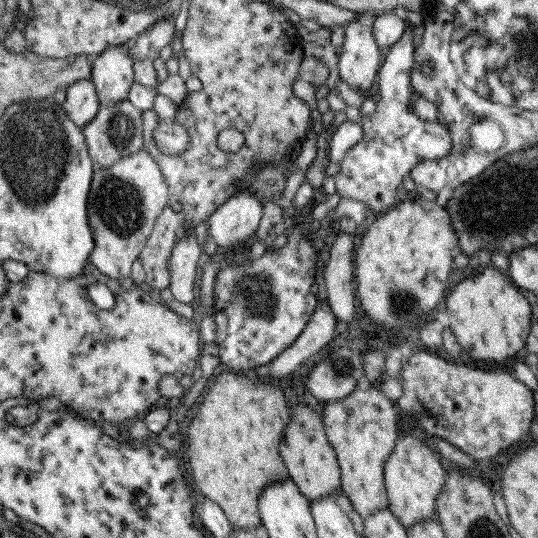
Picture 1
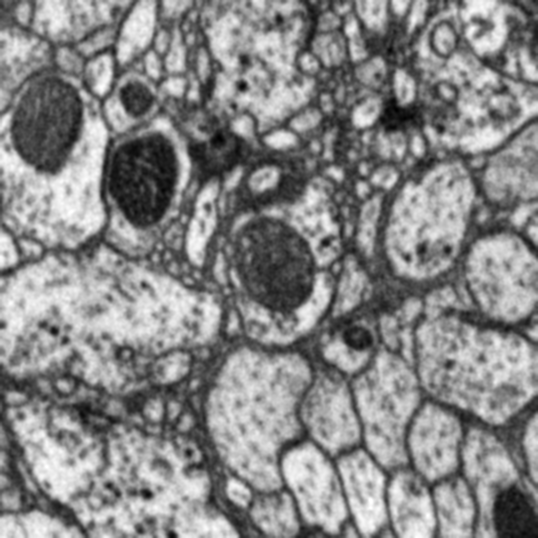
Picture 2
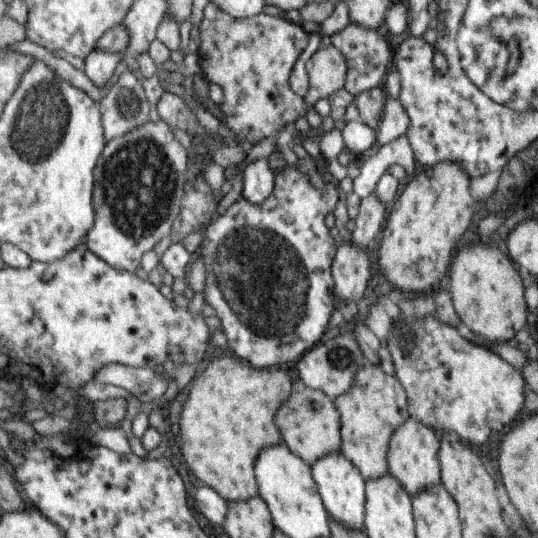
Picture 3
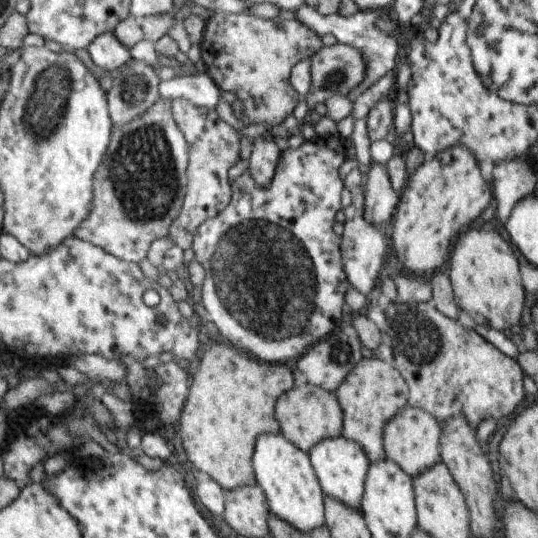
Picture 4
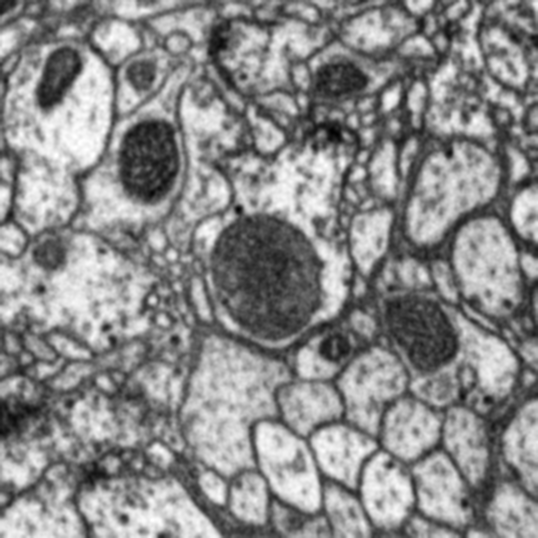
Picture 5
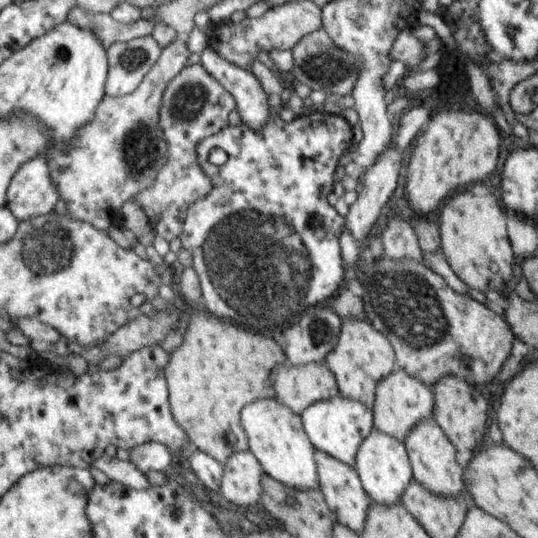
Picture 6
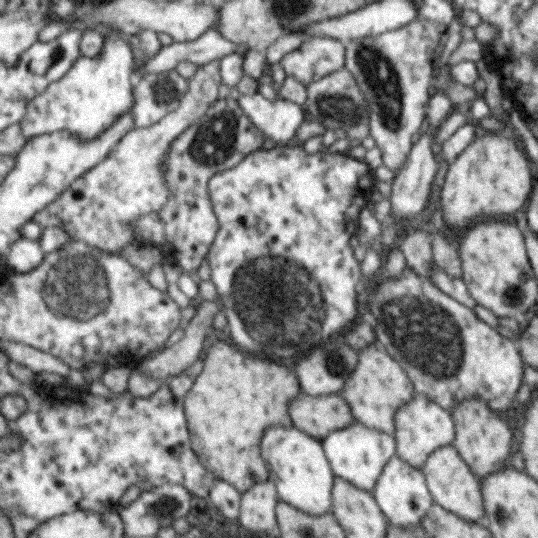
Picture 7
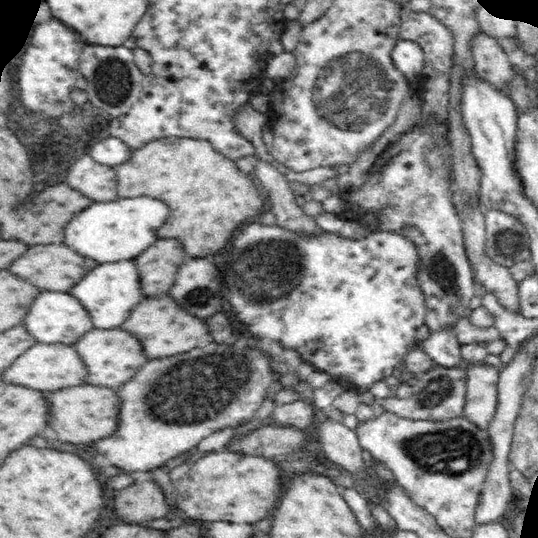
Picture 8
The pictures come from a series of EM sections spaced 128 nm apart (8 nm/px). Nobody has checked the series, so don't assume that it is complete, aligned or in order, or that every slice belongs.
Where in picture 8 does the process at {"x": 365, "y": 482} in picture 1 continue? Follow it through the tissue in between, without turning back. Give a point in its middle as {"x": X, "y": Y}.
{"x": 164, "y": 329}

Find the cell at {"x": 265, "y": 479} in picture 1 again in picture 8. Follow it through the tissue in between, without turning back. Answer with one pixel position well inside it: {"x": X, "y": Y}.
{"x": 208, "y": 195}

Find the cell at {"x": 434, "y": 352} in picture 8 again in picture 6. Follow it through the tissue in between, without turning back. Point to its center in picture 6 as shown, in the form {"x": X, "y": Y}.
{"x": 253, "y": 107}

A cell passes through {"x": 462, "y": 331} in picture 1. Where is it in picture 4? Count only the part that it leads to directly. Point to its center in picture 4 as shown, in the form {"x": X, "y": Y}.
{"x": 484, "y": 276}

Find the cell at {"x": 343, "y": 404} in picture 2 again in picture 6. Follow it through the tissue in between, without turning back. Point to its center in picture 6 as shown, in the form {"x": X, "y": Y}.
{"x": 296, "y": 387}

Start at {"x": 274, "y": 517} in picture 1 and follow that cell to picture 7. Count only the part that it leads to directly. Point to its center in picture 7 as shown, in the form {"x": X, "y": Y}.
{"x": 297, "y": 463}

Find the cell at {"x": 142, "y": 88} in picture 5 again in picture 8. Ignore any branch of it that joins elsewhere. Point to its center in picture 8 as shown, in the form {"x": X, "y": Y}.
{"x": 506, "y": 244}

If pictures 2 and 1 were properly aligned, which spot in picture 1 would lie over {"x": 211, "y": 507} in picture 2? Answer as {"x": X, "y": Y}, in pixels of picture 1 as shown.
{"x": 187, "y": 526}

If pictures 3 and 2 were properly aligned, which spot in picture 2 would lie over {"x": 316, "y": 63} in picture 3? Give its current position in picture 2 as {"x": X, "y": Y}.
{"x": 325, "y": 40}

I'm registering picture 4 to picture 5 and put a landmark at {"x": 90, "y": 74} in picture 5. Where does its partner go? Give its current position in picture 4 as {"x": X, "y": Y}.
{"x": 90, "y": 74}

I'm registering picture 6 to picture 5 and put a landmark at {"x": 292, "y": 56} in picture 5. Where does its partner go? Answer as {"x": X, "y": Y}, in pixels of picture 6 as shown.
{"x": 275, "y": 46}

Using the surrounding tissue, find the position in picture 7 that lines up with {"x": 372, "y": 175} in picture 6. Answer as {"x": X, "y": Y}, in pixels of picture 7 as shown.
{"x": 393, "y": 215}

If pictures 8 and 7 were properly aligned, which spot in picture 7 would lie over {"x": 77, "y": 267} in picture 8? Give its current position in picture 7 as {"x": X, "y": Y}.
{"x": 346, "y": 478}

